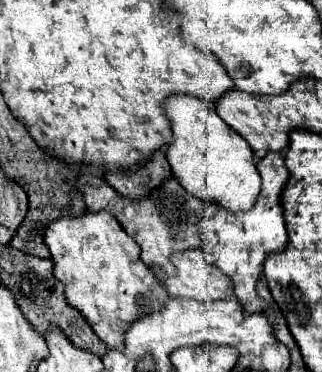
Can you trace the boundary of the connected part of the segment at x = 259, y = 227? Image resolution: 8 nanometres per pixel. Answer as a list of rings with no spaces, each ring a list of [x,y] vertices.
[[[268,153],[262,161],[258,161],[256,167],[262,175],[262,193],[250,211],[232,213],[218,205],[210,205],[204,213],[204,219],[200,221],[204,255],[208,263],[216,265],[226,277],[230,277],[244,315],[260,313],[266,309],[266,301],[260,299],[256,293],[256,283],[262,279],[266,257],[274,251],[282,251],[288,243],[286,225],[284,225],[284,209],[280,203],[282,189],[290,177],[284,165],[284,157],[282,153]]]

